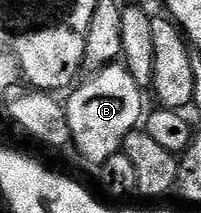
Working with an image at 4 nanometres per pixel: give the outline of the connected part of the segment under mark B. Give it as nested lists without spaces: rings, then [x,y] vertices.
[[[119,62],[86,78],[88,80],[84,79],[70,93],[72,96],[65,100],[65,111],[73,148],[76,148],[92,166],[98,166],[105,162],[105,158],[113,158],[113,154],[122,152],[125,138],[140,127],[145,116],[145,92],[135,81],[133,74],[129,74],[129,70]]]

